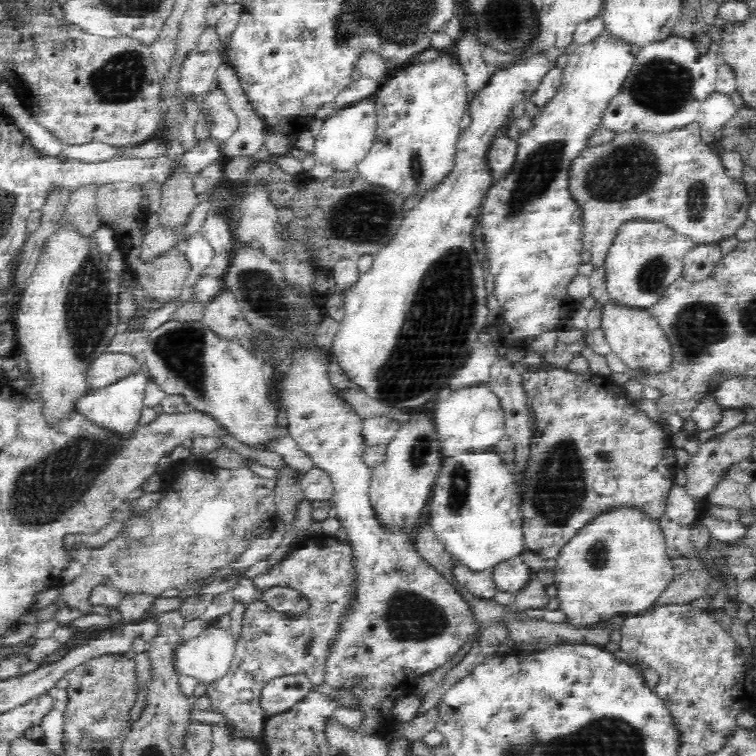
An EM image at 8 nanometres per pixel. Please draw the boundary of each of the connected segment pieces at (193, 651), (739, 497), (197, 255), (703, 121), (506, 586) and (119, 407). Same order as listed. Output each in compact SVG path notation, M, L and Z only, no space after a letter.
M213 623L205 626L199 636L182 642L175 650L173 660L178 674L185 675L187 678L191 676L192 679L198 680L199 684L208 686L222 679L229 672L234 656L235 643L232 631Z
M724 476L720 482L708 493L711 505L720 505L738 509L741 514L740 522L752 521L753 502L749 497L747 488Z
M198 233L184 242L183 249L186 259L190 263L190 272L183 285L184 288L190 288L202 277L201 272L212 263L215 253L210 242L202 234Z
M716 90L701 104L695 121L702 129L714 132L720 130L736 111L730 97Z
M520 556L498 564L492 571L495 589L512 596L516 596L535 574L535 571L528 567Z
M140 371L128 373L126 376L120 377L117 381L109 384L106 388L94 390L78 397L74 401L73 408L90 419L90 421L94 421L96 425L114 429L116 432L129 433L134 428L134 425L139 424L141 410L144 407L145 388L149 380Z

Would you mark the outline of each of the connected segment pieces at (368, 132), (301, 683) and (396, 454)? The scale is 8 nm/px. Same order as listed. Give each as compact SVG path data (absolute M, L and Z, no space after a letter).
M373 97L362 99L336 110L324 120L320 132L315 136L314 154L315 160L324 166L332 166L334 171L348 171L356 168L367 154L375 139L377 114Z
M302 674L274 678L262 690L260 707L267 718L288 712L311 692L312 687L311 681Z
M424 408L408 411L408 422L399 423L395 435L386 444L385 460L371 470L369 495L370 503L376 509L378 519L384 527L404 528L412 533L422 508L429 502L434 481L442 466L442 454L436 427L430 416L432 411Z

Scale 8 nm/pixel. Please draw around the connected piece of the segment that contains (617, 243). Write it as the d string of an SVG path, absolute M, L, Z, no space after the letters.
M644 221L626 224L618 230L604 262L609 302L626 309L652 310L670 284L681 276L683 259L694 248L694 243L664 225Z

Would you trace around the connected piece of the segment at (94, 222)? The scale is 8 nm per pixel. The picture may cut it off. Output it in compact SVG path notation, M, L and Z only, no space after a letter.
M90 184L90 186L80 186L73 190L68 207L62 216L62 220L74 222L79 226L83 236L90 236L98 230L100 221L96 215L96 194L99 184Z

